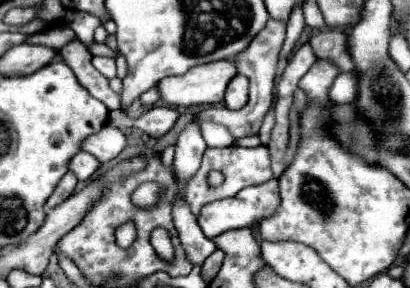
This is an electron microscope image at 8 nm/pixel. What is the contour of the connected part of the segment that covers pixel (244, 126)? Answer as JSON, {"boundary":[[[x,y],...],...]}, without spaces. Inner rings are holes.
{"boundary":[[[268,19],[264,31],[260,31],[260,35],[256,35],[256,39],[252,39],[252,43],[240,53],[236,55],[232,61],[236,63],[236,71],[246,75],[250,79],[250,97],[248,103],[238,109],[238,111],[230,111],[226,107],[210,107],[200,111],[194,121],[200,125],[204,121],[212,121],[212,123],[220,123],[224,127],[228,127],[228,131],[232,133],[232,137],[240,139],[240,137],[248,137],[248,135],[258,135],[258,129],[262,125],[264,115],[268,113],[268,109],[272,107],[272,89],[274,89],[274,77],[276,77],[276,65],[278,65],[278,55],[282,49],[282,43],[286,39],[286,21],[276,21],[276,19]]]}

